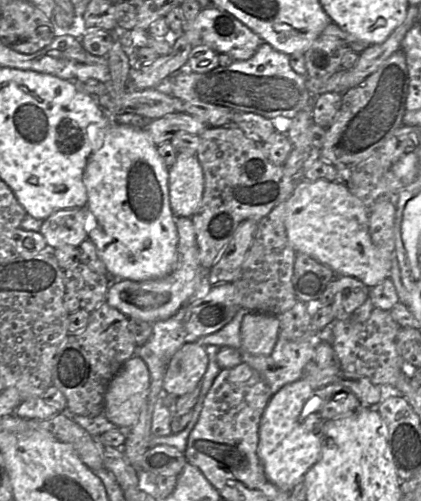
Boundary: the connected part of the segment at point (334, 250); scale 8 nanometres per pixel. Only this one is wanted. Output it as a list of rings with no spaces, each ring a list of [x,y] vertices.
[[[325,179],[297,182],[293,193],[286,200],[285,227],[292,248],[328,266],[336,276],[351,276],[372,288],[390,277],[394,255],[385,255],[372,242],[369,232],[369,214],[365,205],[348,188]]]

